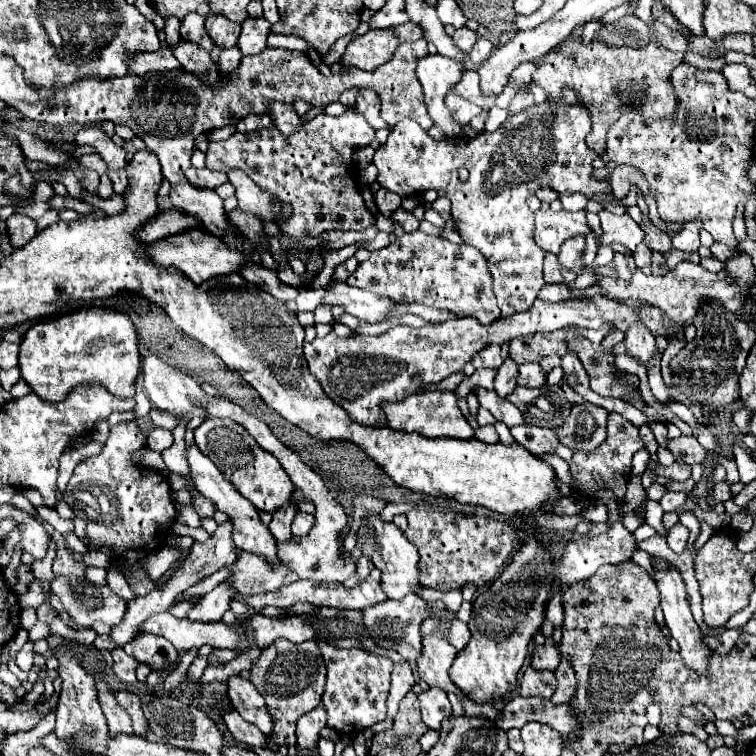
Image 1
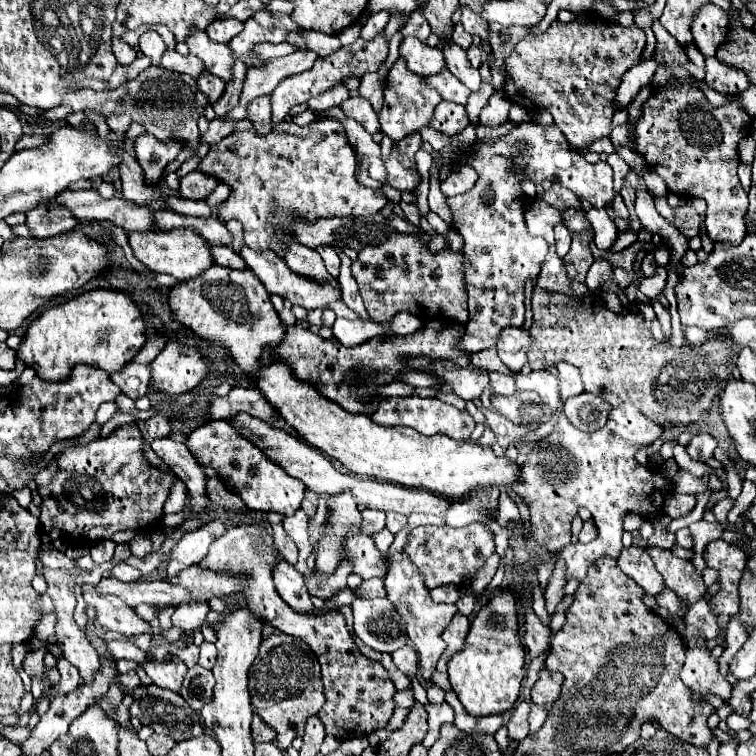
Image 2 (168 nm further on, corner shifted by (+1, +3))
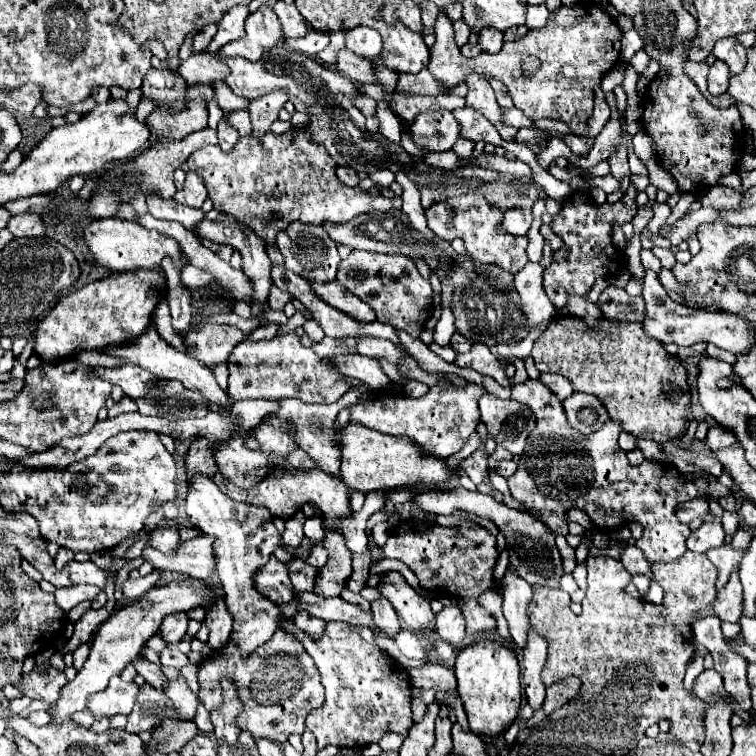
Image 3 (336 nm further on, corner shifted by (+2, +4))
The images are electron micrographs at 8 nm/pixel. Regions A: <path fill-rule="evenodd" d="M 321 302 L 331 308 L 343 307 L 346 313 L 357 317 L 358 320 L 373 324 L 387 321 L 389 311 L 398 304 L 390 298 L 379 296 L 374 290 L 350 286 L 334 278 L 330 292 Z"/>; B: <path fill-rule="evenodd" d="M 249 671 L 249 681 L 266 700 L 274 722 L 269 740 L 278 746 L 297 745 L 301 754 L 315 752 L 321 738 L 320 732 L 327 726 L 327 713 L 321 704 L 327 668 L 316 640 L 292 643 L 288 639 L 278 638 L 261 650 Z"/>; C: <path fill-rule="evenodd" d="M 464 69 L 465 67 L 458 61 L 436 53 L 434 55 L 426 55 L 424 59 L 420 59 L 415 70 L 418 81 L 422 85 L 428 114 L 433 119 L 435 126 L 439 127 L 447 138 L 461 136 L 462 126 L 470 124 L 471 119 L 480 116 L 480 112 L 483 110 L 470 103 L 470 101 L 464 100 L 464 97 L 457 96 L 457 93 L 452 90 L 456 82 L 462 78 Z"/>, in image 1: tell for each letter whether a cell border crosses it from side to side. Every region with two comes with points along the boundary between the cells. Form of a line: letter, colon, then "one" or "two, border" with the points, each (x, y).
A: one
B: two, border (320, 704), (306, 712), (296, 722), (295, 737), (297, 744)
C: two, border (451, 88), (445, 95), (444, 103), (451, 113), (453, 120), (461, 126)

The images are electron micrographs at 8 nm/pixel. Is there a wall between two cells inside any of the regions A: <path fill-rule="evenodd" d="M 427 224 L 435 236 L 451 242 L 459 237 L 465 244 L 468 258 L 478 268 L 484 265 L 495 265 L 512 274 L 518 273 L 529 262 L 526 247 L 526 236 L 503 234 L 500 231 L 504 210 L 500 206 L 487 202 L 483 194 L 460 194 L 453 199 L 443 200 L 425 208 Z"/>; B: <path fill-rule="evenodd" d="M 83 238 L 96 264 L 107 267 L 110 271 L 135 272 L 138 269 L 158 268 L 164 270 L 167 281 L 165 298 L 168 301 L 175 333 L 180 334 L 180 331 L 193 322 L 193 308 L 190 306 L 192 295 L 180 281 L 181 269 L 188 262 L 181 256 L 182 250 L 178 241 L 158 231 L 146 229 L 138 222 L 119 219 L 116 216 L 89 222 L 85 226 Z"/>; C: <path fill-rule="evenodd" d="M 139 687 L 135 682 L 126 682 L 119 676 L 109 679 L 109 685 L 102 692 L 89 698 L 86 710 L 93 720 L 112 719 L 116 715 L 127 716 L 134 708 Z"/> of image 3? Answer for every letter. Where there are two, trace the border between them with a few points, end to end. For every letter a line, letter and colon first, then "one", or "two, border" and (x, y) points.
A: one
B: two, border (161, 267), (160, 263), (165, 258), (168, 258), (180, 269)
C: one

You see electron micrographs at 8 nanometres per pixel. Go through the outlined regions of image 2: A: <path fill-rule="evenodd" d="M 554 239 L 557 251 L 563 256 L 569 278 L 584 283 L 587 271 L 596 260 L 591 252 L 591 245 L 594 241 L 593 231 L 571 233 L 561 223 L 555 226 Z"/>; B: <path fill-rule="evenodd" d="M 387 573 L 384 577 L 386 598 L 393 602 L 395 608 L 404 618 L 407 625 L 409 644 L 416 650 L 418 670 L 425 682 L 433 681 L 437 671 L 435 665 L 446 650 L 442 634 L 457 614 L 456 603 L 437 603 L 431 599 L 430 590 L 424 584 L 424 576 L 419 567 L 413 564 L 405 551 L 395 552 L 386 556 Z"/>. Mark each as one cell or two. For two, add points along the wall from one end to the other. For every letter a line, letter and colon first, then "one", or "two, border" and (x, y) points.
A: two, border (572, 233), (568, 248), (563, 256)
B: one

